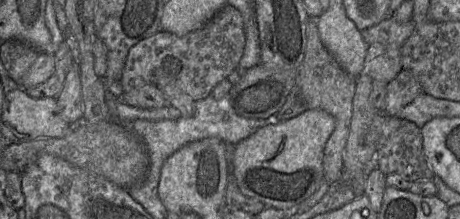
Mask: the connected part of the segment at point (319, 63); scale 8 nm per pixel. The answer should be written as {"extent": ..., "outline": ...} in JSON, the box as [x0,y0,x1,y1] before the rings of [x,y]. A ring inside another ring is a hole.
{"extent":[275,16,356,185],"outline":[[[309,16],[306,31],[307,40],[304,60],[298,69],[296,83],[283,107],[276,114],[275,120],[289,120],[311,109],[324,110],[334,117],[335,128],[325,144],[323,154],[324,178],[330,185],[341,177],[344,169],[343,151],[346,148],[349,126],[352,119],[356,78],[350,76],[342,69],[335,58],[328,52],[320,39],[317,23]]]}

